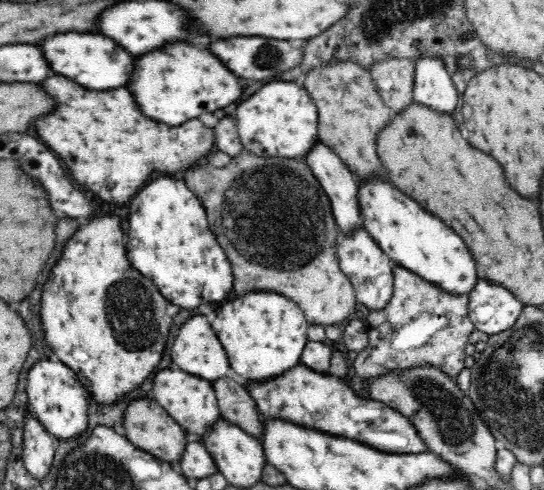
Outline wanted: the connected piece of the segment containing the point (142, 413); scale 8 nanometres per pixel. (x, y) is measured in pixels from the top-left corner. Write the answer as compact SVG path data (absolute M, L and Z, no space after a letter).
M154 398L132 402L127 408L123 426L127 432L126 438L134 446L174 468L178 467L180 460L182 460L182 454L186 450L186 445L190 441L183 428L166 414Z

